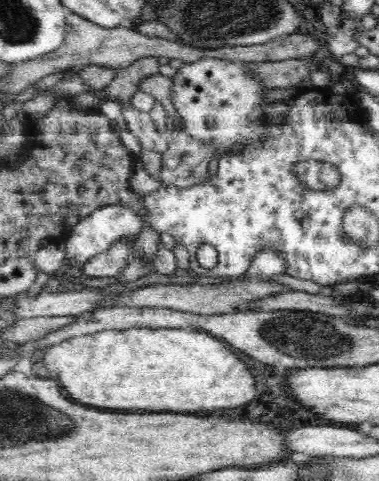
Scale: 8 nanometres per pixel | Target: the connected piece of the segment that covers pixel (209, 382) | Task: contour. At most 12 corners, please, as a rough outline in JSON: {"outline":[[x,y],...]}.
{"outline":[[104,330],[48,347],[72,401],[239,407],[253,375],[207,332]]}

